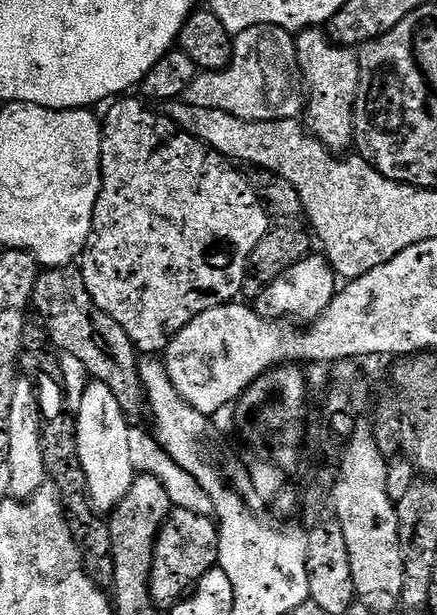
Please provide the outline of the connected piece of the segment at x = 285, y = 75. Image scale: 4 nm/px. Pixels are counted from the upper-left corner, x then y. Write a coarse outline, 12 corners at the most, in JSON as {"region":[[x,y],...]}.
{"region":[[293,31],[235,35],[225,70],[197,73],[183,101],[246,121],[299,119]]}

